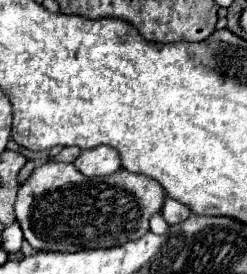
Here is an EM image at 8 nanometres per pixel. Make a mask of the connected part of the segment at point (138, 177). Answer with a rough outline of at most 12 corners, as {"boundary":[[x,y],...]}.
{"boundary":[[44,162],[18,192],[34,250],[142,238],[164,188]]}

